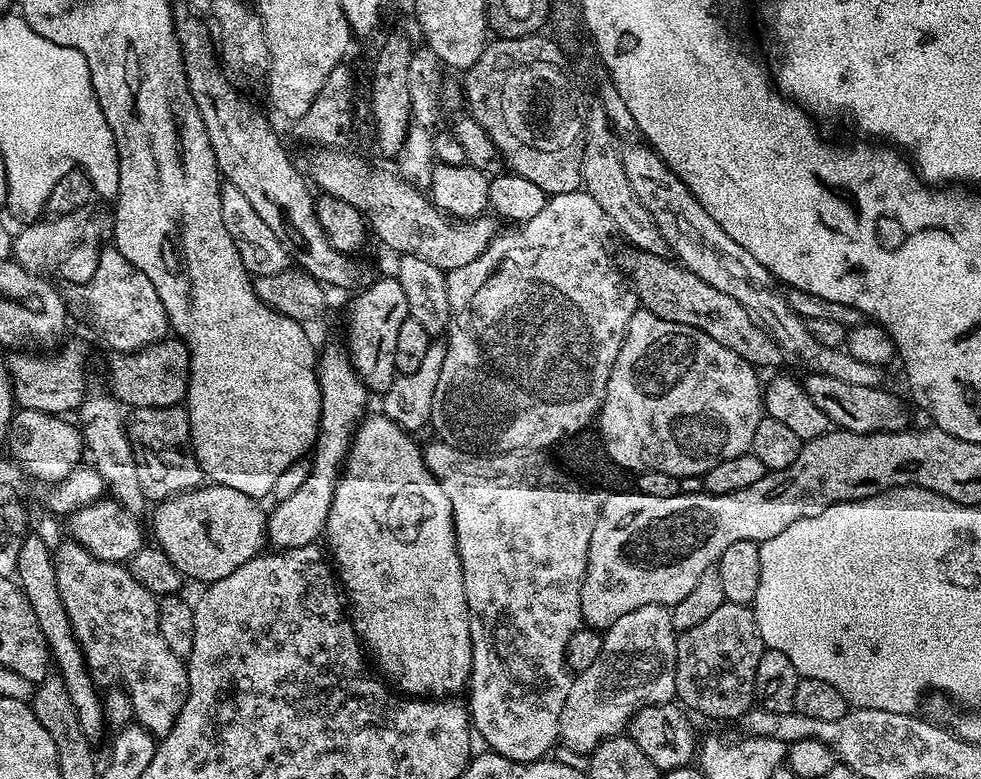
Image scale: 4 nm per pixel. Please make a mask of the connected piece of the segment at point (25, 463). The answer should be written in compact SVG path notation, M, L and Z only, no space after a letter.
M20 408L13 411L6 433L11 459L19 462L24 471L37 481L57 482L66 478L81 463L86 452L79 427L68 420L63 415L42 410Z

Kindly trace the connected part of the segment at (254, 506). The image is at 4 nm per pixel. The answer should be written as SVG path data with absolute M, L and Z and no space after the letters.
M205 483L189 492L180 492L168 500L159 501L155 505L156 513L152 516L152 528L156 531L155 543L174 562L181 577L201 580L207 586L226 578L226 574L234 574L238 566L253 560L265 547L268 534L268 512L255 496L242 494L242 490L230 490L230 486Z

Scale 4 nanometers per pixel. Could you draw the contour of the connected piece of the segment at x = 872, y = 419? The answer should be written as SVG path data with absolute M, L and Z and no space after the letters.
M809 371L802 383L810 398L817 404L818 410L826 414L826 418L837 429L858 434L871 432L901 432L909 427L908 404L900 396L887 392L887 387L854 386L851 382L842 382L842 378L830 378L828 374Z

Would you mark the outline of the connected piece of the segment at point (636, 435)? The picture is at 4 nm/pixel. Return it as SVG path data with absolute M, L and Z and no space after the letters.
M637 310L626 326L618 358L606 382L606 394L598 413L598 435L610 458L633 473L662 470L681 478L703 477L718 462L738 458L751 449L754 430L762 415L762 380L756 377L756 372L747 360L714 342L702 330Z

